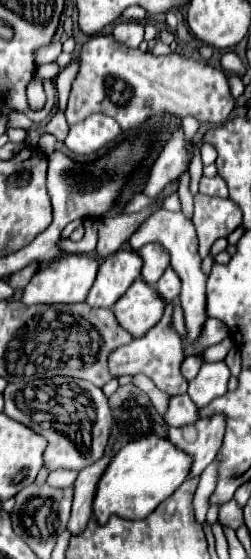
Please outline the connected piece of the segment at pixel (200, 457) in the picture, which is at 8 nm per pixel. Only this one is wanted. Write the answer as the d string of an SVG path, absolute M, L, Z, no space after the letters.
M212 415L212 419L170 427L168 439L178 449L194 457L194 465L188 477L196 477L216 459L216 451L220 451L220 439L224 439L224 415Z

